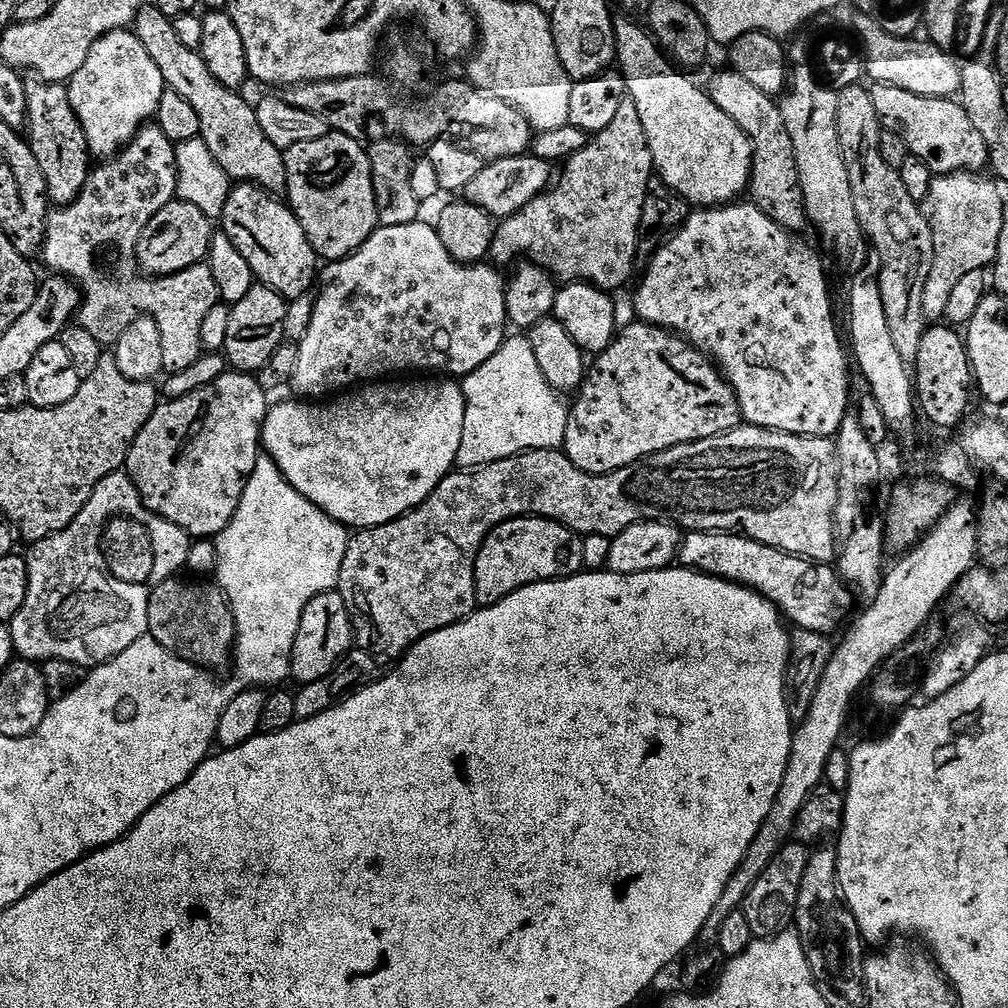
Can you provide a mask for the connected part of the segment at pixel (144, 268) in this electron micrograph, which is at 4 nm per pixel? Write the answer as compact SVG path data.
M174 199L159 205L156 213L144 221L142 234L136 239L135 263L139 271L149 278L173 276L208 259L214 235L213 221L191 202Z

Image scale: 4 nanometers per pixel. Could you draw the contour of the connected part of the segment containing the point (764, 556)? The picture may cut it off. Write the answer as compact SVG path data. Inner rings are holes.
M694 532L683 533L680 541L678 564L681 568L689 568L691 572L702 572L706 576L716 576L720 580L729 580L732 584L743 584L745 588L753 588L780 609L781 613L797 629L805 628L811 632L832 634L832 631L848 616L854 605L851 588L840 579L840 573L831 563L804 560L789 552L766 546L762 542L752 540L749 536L735 532Z

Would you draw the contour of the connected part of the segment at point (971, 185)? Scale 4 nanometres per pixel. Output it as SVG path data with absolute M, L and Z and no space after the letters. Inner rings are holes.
M952 172L948 176L937 176L933 179L929 193L926 194L922 203L924 216L928 219L928 225L934 238L932 265L922 290L922 310L925 321L943 321L945 319L944 311L954 286L966 274L985 271L995 261L998 254L998 237L1002 234L1002 210L1006 206L1006 200L1000 193L999 187L1001 188L1001 185L995 179L989 178L987 180L984 174L975 172Z

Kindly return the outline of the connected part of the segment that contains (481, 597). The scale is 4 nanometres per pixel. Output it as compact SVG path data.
M520 516L500 524L484 539L476 559L474 582L477 605L497 604L511 592L517 592L528 584L577 575L585 567L583 543L585 541L566 525L556 520L544 520L540 516Z

